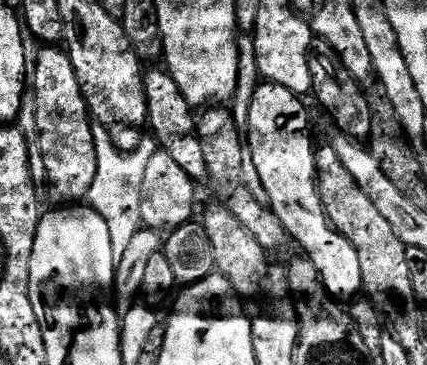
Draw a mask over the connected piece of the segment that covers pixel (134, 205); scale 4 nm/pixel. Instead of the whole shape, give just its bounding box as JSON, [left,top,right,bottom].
[88,127,159,258]

